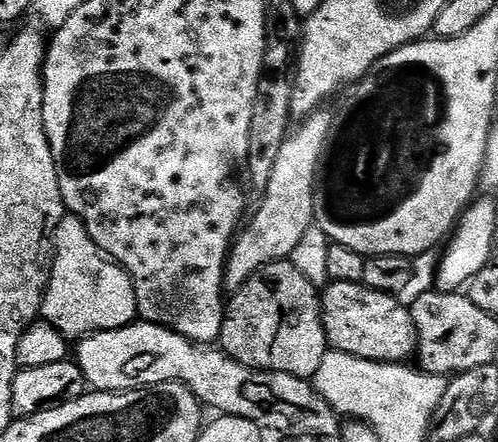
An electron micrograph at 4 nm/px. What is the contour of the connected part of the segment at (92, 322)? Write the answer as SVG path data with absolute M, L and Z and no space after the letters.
M76 216L62 218L57 228L53 271L41 300L40 317L73 340L100 330L123 328L138 317L133 281L116 262L102 254Z

